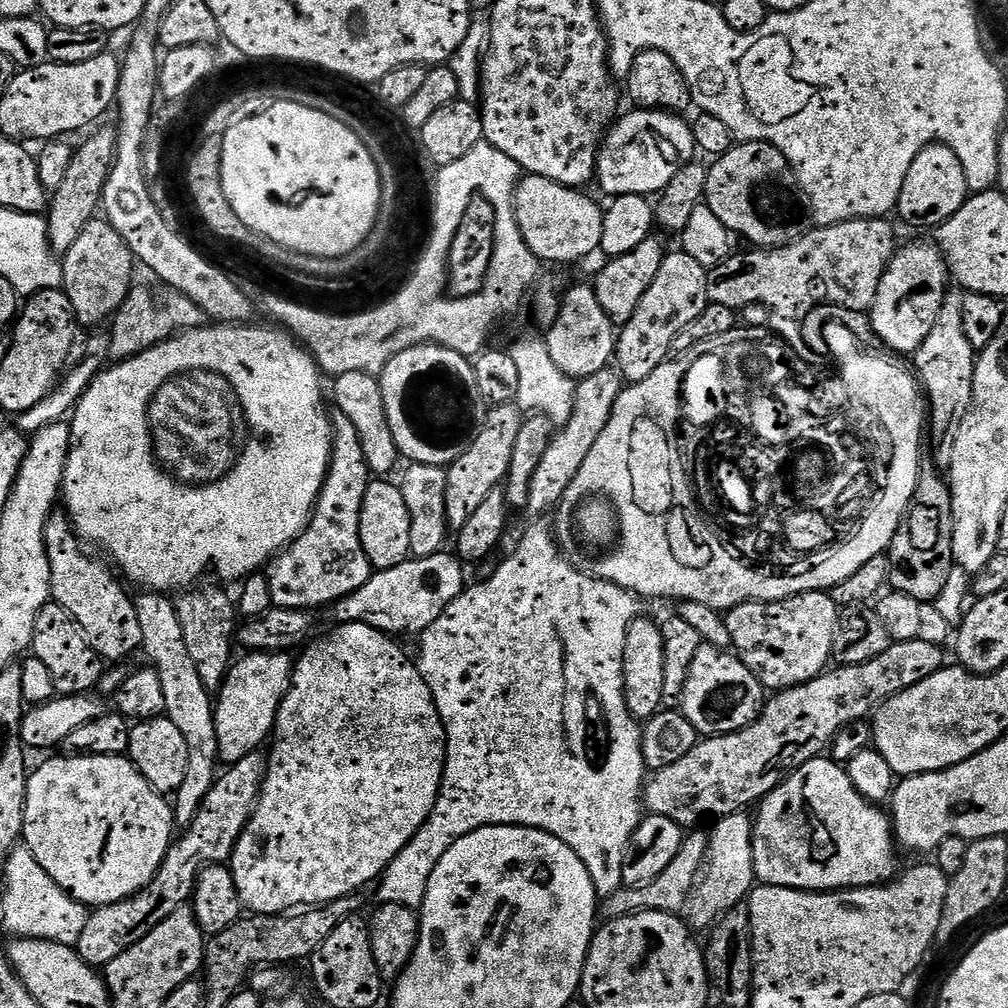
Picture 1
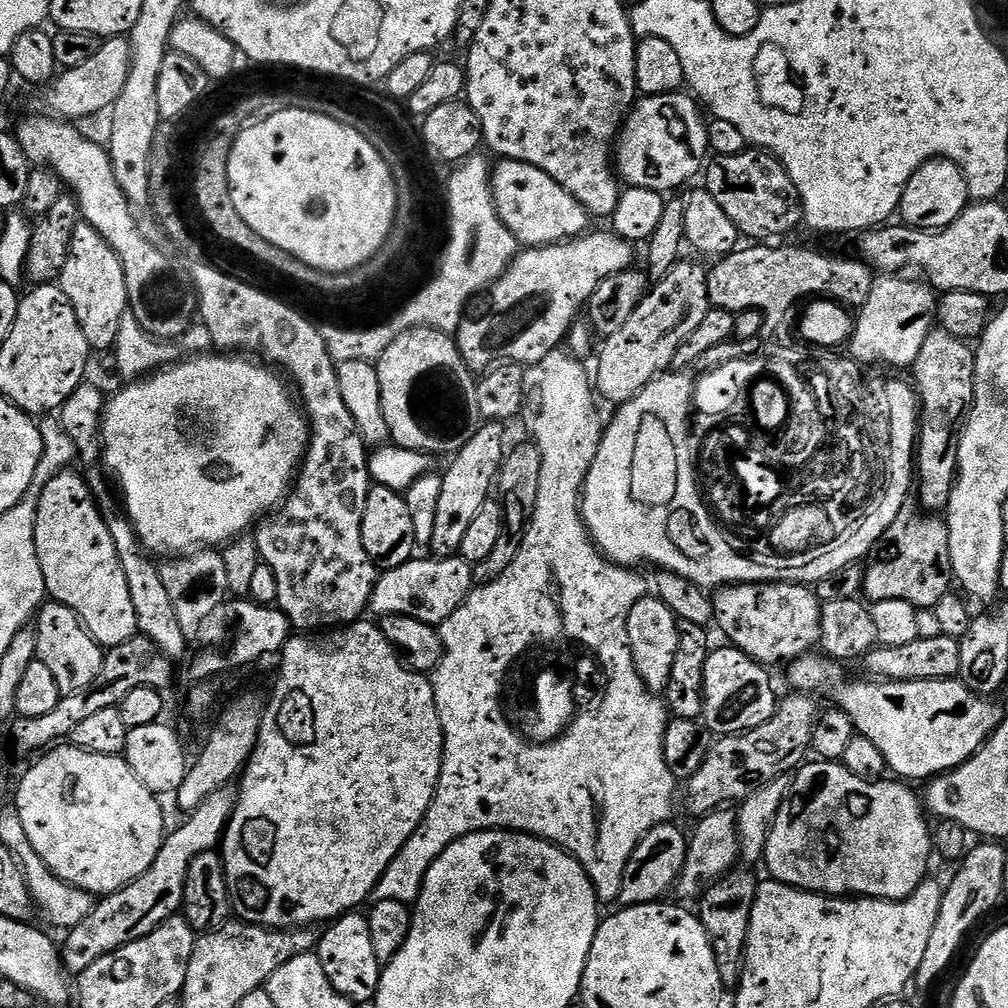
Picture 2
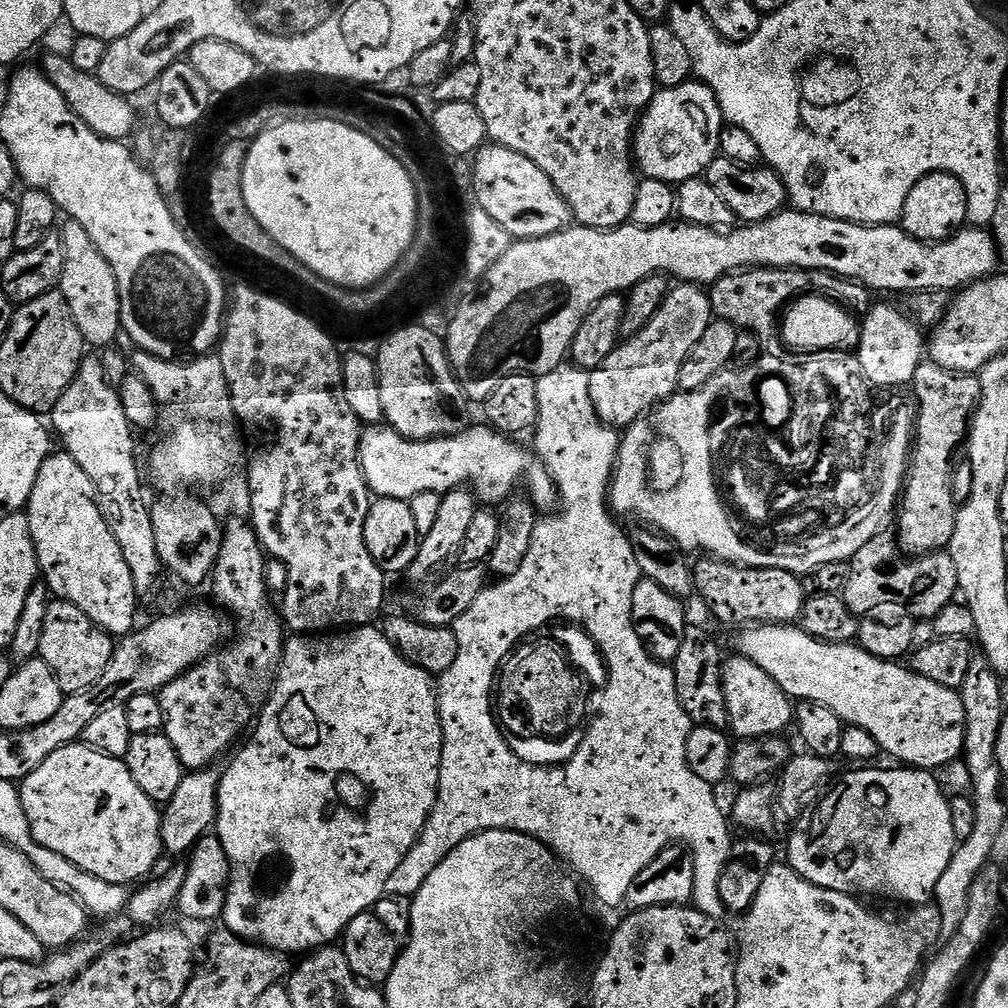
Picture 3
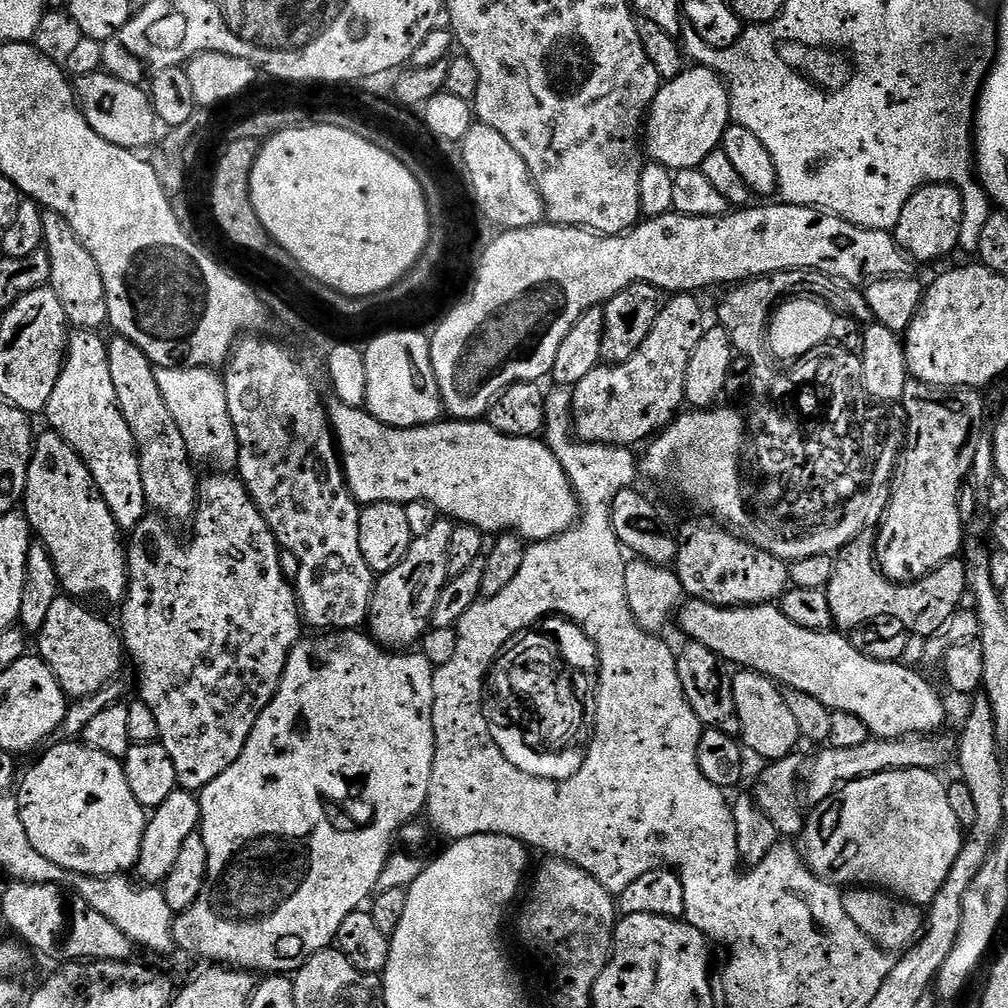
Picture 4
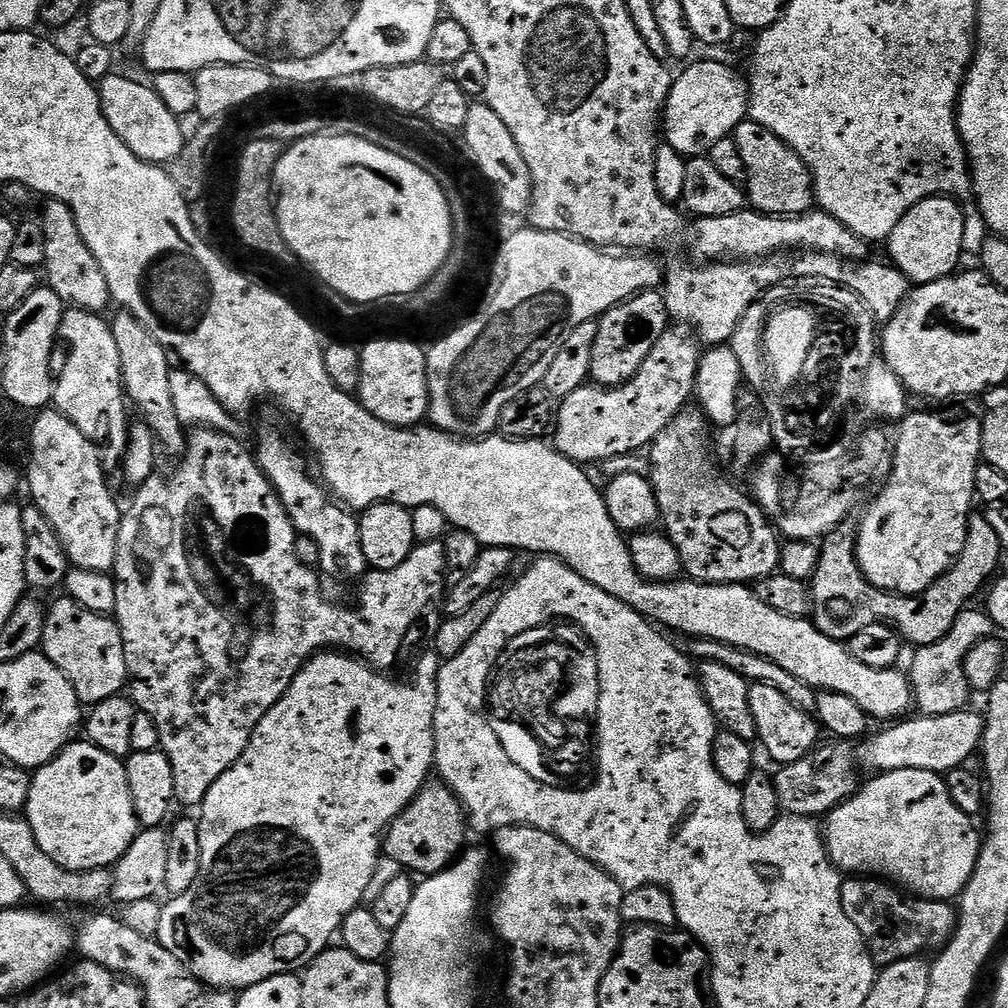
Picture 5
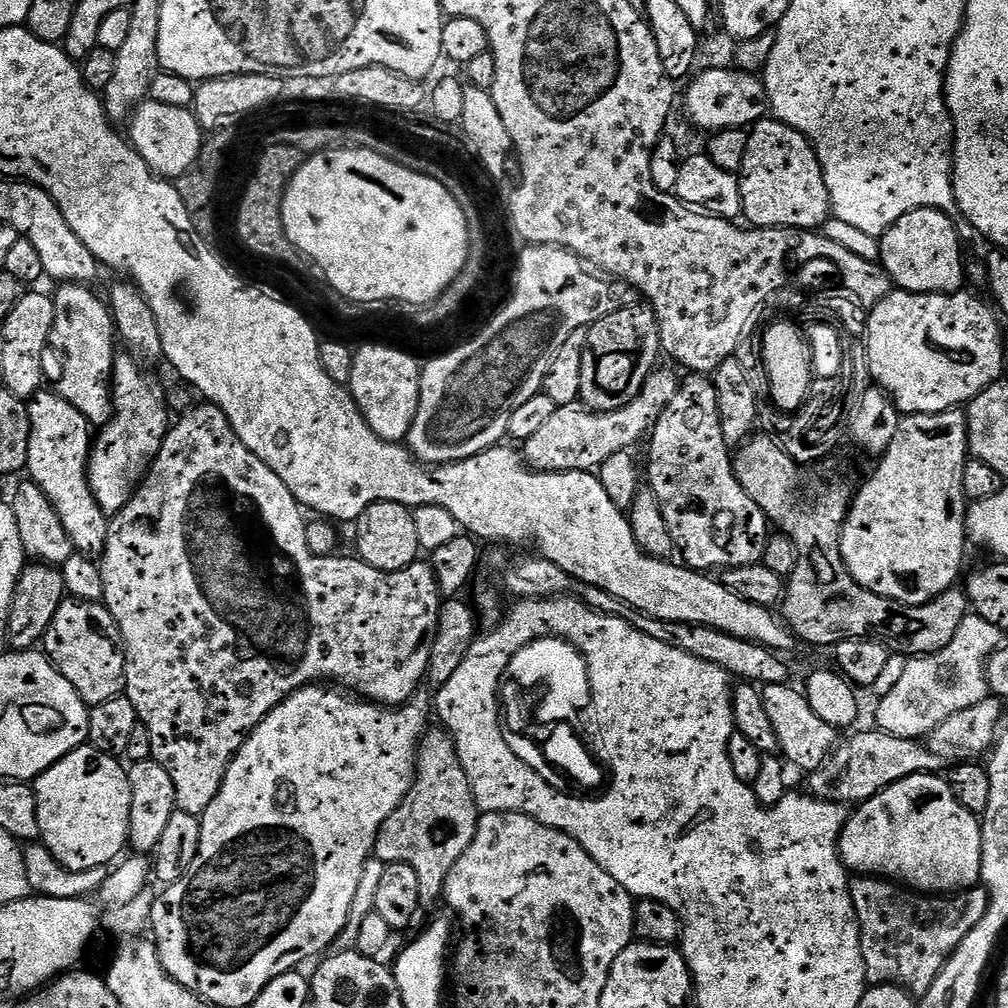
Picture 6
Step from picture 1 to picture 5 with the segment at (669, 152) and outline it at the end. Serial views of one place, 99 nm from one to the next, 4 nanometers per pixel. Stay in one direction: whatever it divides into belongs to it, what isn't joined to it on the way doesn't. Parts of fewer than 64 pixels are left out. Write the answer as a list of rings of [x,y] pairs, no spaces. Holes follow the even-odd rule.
[[[700,60],[697,64],[689,63],[681,76],[677,75],[672,82],[672,89],[668,95],[668,103],[662,113],[663,139],[678,154],[685,158],[707,157],[714,142],[729,139],[735,133],[736,127],[744,123],[748,116],[748,82],[728,64],[719,64],[716,60]]]

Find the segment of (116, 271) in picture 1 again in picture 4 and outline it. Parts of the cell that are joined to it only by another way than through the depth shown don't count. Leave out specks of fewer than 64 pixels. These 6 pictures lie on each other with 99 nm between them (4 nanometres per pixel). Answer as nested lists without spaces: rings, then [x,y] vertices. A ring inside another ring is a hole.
[[[45,211],[44,248],[51,259],[50,287],[58,294],[58,302],[62,302],[69,325],[76,330],[103,329],[108,324],[108,302],[102,270],[98,270],[98,262],[94,262],[90,250],[84,248],[66,218],[57,212]]]

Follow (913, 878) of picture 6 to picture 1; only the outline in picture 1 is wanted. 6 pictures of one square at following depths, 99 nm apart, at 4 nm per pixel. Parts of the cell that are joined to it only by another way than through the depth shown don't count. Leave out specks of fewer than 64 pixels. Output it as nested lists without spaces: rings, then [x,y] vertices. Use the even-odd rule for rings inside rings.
[[[824,759],[806,762],[759,801],[756,809],[760,809],[754,812],[752,845],[756,879],[761,885],[797,888],[803,892],[835,892],[849,888],[874,888],[877,884],[889,883],[897,875],[898,841],[889,813],[862,798],[862,794],[854,790],[854,782],[850,782],[847,771],[836,760]]]

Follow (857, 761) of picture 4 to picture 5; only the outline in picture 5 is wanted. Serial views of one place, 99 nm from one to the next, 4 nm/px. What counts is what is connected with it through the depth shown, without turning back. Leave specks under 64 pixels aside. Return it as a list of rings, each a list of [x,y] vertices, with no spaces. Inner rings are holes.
[[[961,710],[941,716],[915,715],[893,723],[885,732],[865,739],[858,748],[858,760],[876,774],[894,770],[926,770],[947,774],[955,768],[963,768],[972,755],[977,755],[980,739],[984,736],[984,717],[978,711]]]

